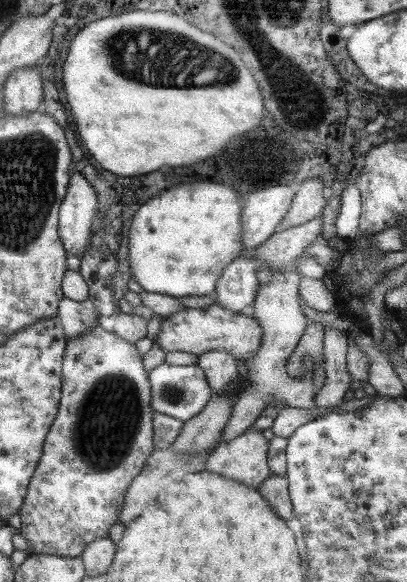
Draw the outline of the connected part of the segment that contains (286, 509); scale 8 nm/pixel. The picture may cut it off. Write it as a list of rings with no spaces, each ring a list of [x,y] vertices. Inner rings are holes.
[[[272,474],[271,477],[267,477],[260,484],[258,490],[282,519],[290,519],[294,516],[294,507],[292,506],[291,492],[288,490],[287,476]]]

